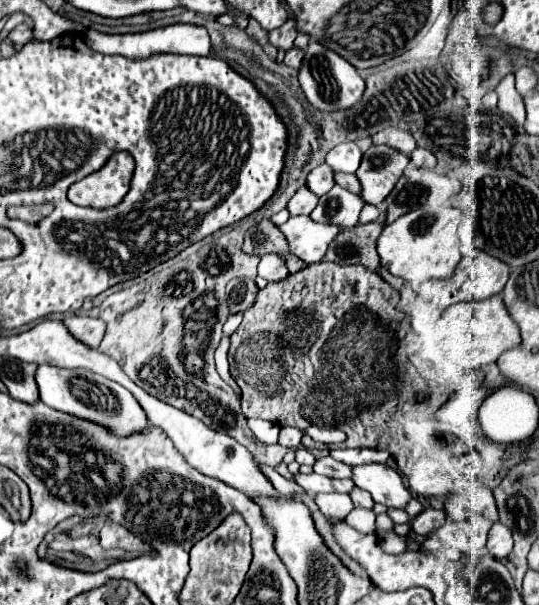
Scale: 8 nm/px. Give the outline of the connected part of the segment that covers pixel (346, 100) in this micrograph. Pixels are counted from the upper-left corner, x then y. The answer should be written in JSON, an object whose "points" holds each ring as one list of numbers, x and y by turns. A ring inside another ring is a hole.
{"points":[[311,41,309,43,309,49,305,51,305,57,303,57,303,51,301,49,289,49,285,53,285,59,283,63,287,67,293,67,293,69,299,69,299,83,301,83,301,89,307,97,307,101,319,109,319,111,345,111,349,107,353,107,355,103,361,101,363,97,363,91,365,91,365,81,359,77,357,69,341,59,337,53,321,47,319,43],[301,59,303,59,303,65,301,65]]}

